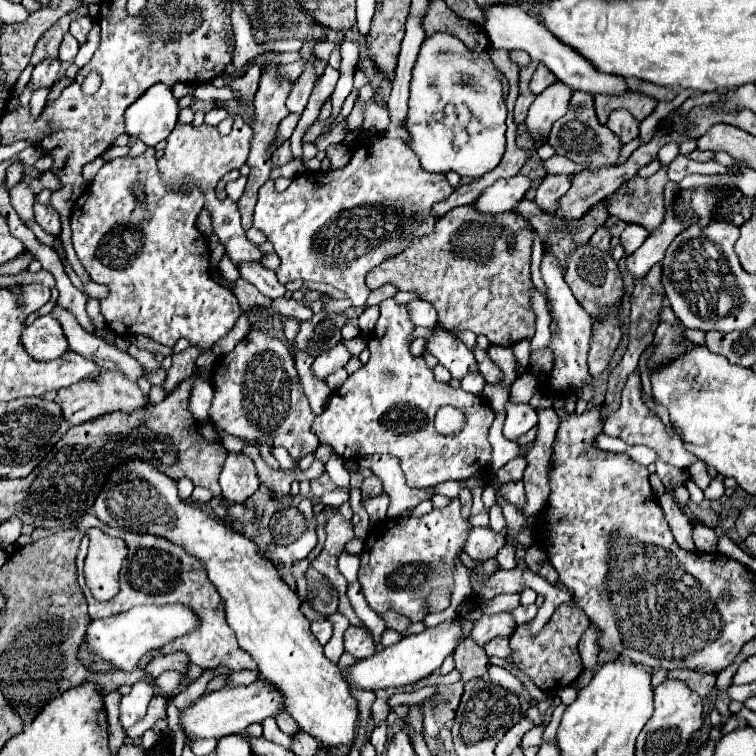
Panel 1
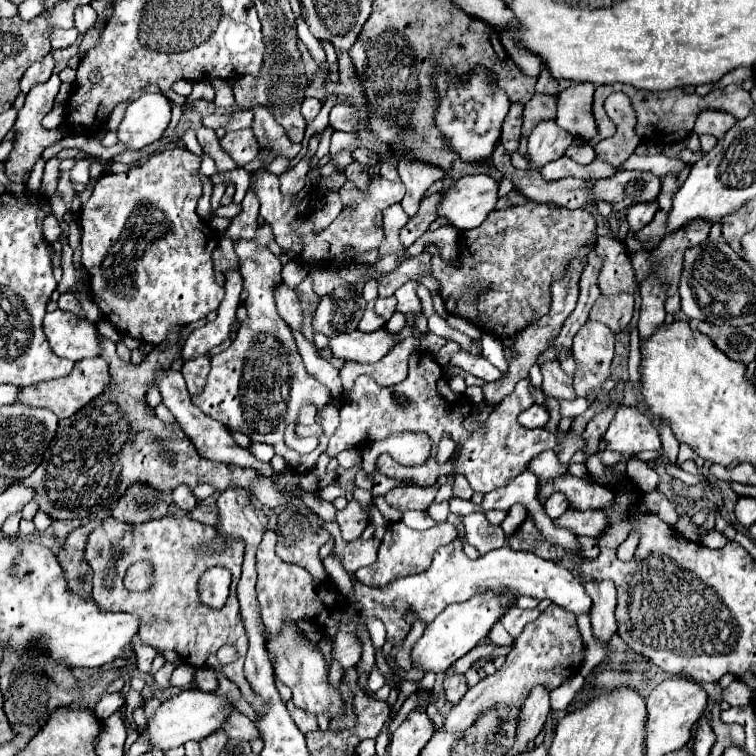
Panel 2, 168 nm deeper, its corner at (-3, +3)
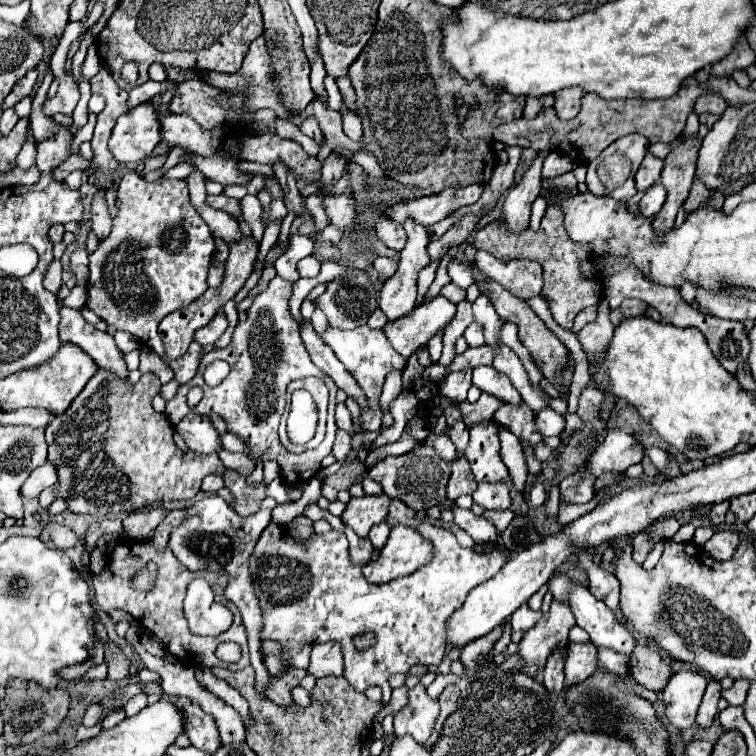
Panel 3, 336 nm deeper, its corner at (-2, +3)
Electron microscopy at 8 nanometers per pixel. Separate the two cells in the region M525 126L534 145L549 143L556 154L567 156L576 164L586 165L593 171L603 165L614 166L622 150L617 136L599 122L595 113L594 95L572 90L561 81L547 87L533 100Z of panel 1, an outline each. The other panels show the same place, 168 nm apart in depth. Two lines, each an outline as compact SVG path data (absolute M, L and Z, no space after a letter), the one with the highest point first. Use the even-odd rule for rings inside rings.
M556 81L551 87L547 87L544 92L538 94L535 100L533 100L528 111L527 119L525 120L525 126L527 126L527 132L529 136L531 136L534 145L548 143L554 122L565 116L565 113L567 113L573 91L574 90L565 85L565 83Z
M580 90L573 91L567 113L554 122L548 143L556 154L567 156L576 164L586 165L593 171L603 165L614 166L622 150L617 136L599 122L595 113L594 95Z

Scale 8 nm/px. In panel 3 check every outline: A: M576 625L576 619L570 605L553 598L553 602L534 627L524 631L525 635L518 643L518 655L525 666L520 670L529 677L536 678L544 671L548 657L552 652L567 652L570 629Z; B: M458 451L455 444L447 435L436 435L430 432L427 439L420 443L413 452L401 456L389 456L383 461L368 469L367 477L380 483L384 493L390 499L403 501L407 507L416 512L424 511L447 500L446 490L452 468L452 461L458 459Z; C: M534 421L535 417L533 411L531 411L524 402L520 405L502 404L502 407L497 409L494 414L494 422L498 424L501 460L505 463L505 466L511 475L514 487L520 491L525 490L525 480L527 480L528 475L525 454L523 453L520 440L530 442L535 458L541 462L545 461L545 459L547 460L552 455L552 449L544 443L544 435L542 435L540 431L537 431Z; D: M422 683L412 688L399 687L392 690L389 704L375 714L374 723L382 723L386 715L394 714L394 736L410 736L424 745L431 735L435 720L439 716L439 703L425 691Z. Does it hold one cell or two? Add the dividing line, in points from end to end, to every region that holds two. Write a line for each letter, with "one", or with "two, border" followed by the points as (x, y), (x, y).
A: one
B: two, border (424, 441), (437, 453), (450, 463)
C: two, border (498, 426), (508, 428), (520, 439)
D: two, border (408, 688), (407, 701), (399, 710), (393, 713)

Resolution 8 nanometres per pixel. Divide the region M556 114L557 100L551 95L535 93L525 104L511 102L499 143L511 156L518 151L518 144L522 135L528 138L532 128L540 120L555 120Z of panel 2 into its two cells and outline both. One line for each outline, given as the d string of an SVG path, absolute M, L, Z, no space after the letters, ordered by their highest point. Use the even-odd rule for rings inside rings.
M535 93L523 107L521 136L528 138L540 120L555 120L556 114L557 100L551 95Z
M511 102L509 113L506 116L507 121L503 125L499 143L510 156L518 151L523 123L523 107L522 102Z

